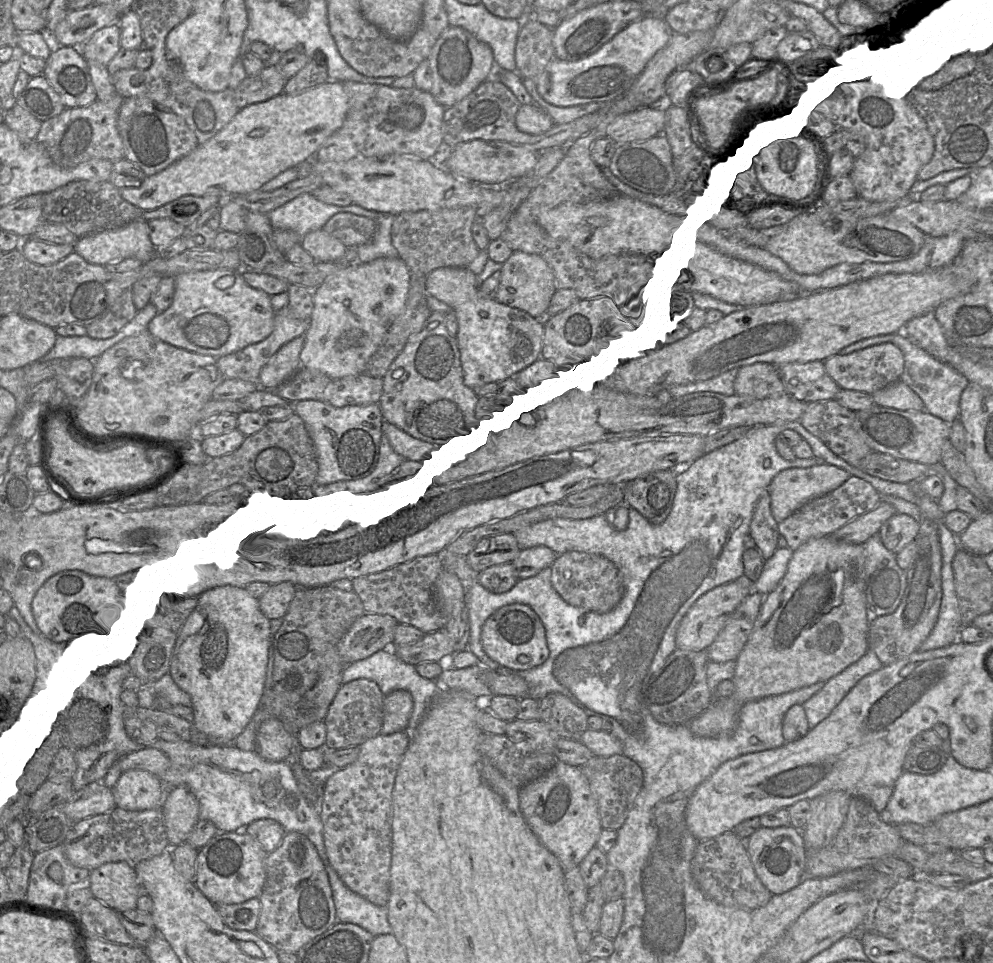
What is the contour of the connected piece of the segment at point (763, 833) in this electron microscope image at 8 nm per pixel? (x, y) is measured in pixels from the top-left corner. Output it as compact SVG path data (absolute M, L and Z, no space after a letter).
M791 825L760 827L743 840L758 878L772 895L785 893L802 882L805 877L806 845L800 830Z

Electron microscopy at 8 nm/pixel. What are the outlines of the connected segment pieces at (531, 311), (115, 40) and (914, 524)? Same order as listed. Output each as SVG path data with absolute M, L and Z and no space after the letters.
M514 251L502 266L500 280L496 293L498 303L526 312L535 319L546 318L545 313L558 289L552 269L541 257Z
M119 25L100 29L80 47L86 61L94 60L106 67L120 49Z
M896 513L880 528L879 534L884 546L897 554L918 536L920 524L911 516Z

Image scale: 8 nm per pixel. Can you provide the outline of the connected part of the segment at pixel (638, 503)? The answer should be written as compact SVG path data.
M671 469L657 471L625 484L620 484L624 487L623 503L628 507L637 510L650 523L655 525L661 524L667 518L672 509L673 499L677 488L677 472L678 470Z

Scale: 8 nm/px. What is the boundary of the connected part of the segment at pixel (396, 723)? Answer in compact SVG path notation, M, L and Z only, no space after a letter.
M399 689L384 696L380 734L406 730L413 709L410 692Z

